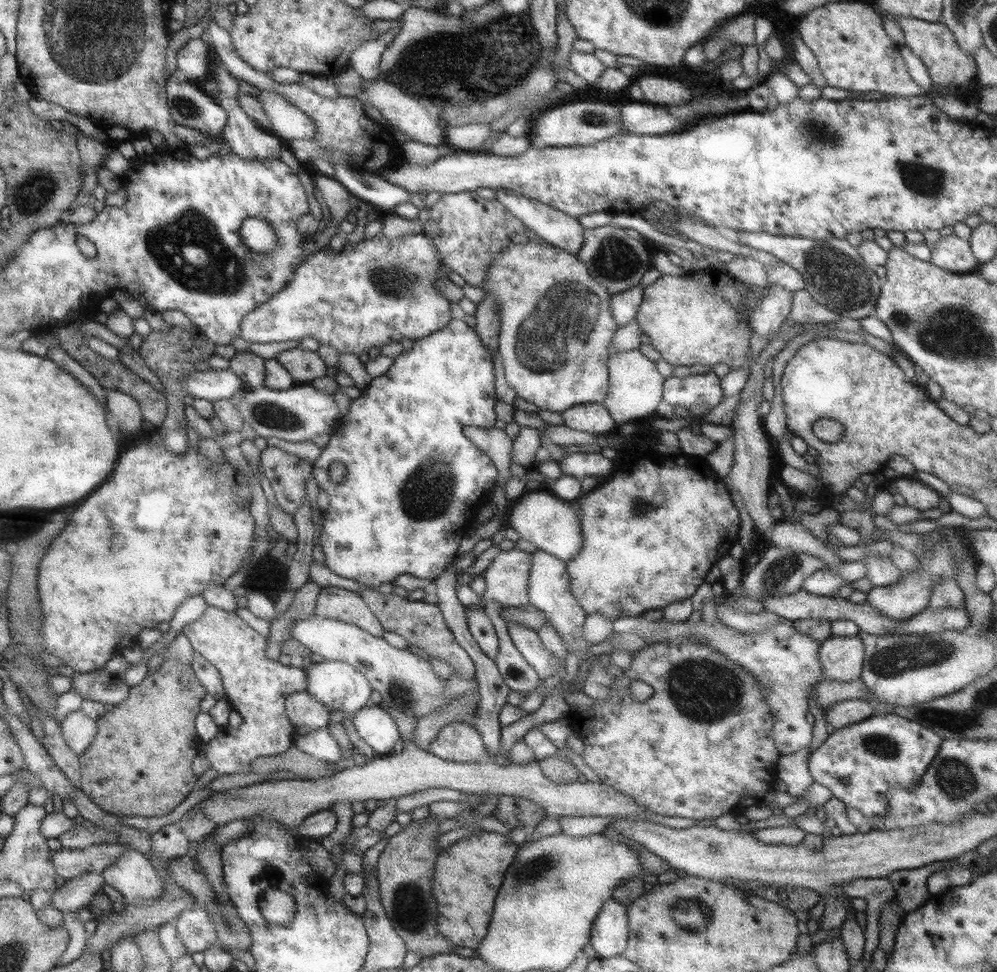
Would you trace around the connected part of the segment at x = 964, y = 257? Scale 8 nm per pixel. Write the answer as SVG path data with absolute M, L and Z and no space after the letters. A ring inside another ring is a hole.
M955 233L942 237L931 251L932 264L952 273L975 272L979 262L975 259L971 244Z

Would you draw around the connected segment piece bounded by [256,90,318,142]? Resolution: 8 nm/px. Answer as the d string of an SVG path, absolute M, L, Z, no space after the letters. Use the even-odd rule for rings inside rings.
M260 91L260 95L256 97L261 100L267 112L274 135L284 142L294 139L312 140L316 137L318 128L303 110L275 92Z

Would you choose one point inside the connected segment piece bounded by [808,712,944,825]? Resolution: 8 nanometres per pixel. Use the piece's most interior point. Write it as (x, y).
(860, 763)

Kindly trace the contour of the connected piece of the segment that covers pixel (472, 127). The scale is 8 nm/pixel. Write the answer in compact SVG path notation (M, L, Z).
M468 123L458 127L446 128L445 144L456 152L462 150L475 152L492 136L491 123Z

